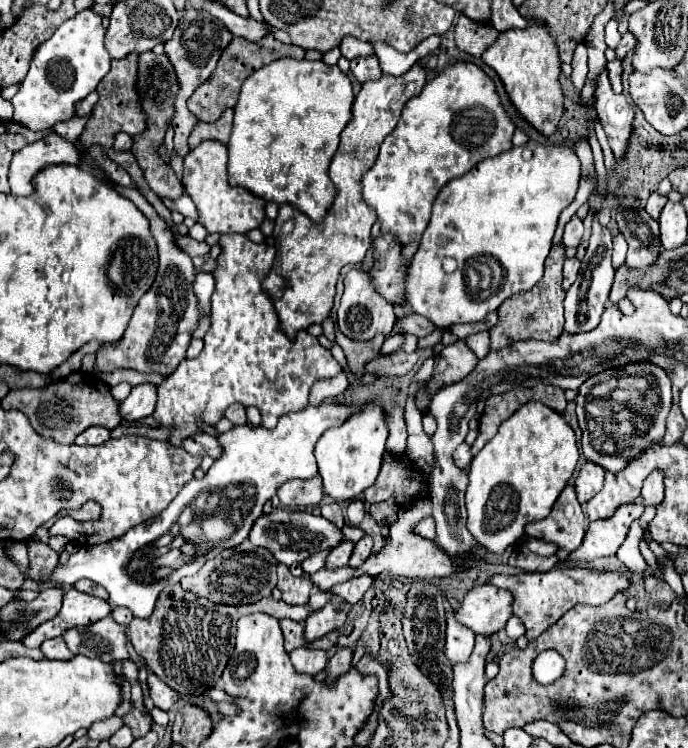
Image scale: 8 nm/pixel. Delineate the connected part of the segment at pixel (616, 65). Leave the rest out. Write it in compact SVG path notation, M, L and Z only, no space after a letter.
M609 61L607 63L607 73L609 73L609 79L611 79L611 85L613 85L613 91L615 93L621 93L621 61Z

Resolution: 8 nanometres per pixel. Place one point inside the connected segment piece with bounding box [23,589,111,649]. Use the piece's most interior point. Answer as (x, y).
(79, 609)

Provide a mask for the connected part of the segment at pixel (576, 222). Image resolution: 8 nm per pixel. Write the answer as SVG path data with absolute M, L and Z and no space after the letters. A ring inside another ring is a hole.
M573 215L571 221L563 229L563 245L565 247L577 247L581 243L581 235L583 235L583 223L577 215Z

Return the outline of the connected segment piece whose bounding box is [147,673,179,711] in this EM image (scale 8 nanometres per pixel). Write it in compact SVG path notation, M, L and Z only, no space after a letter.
M149 673L149 677L147 677L147 687L149 687L149 697L153 699L155 707L159 707L163 711L167 711L179 699L179 695L173 693L173 691L169 691L169 685L165 685L153 673Z

